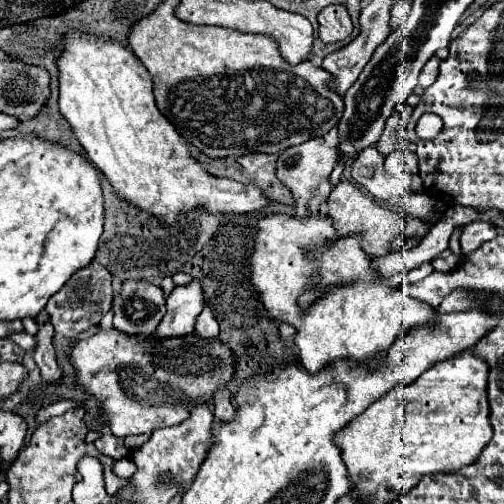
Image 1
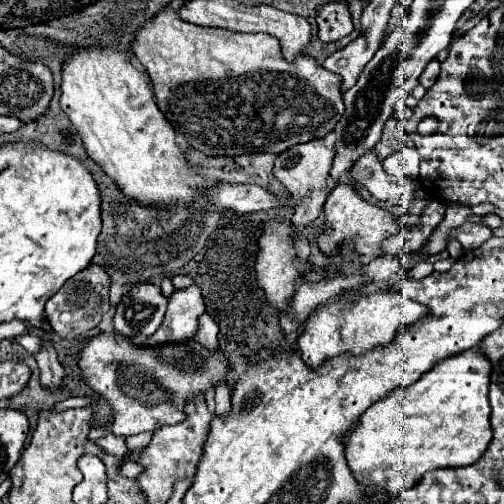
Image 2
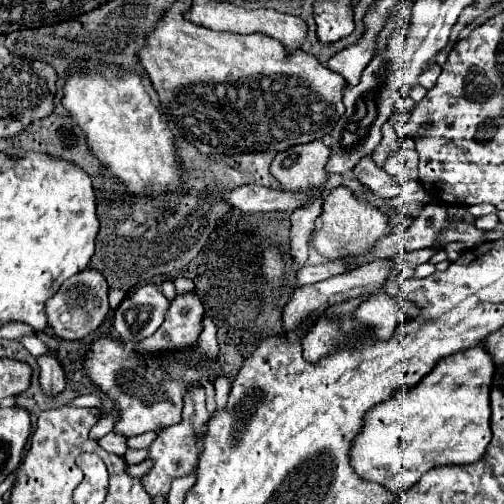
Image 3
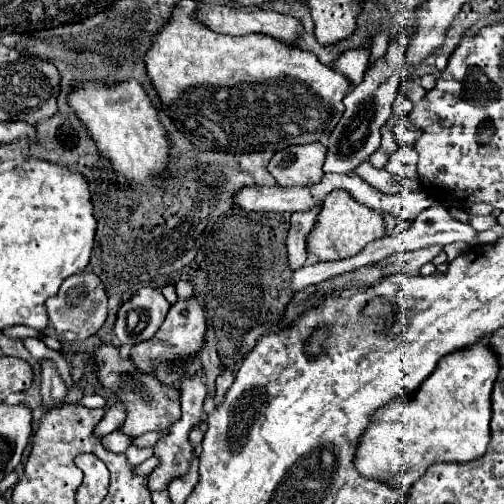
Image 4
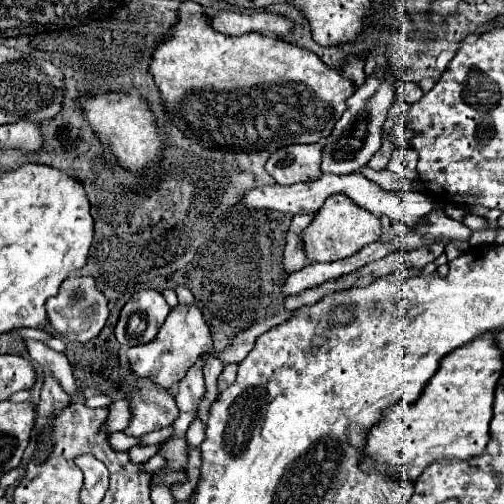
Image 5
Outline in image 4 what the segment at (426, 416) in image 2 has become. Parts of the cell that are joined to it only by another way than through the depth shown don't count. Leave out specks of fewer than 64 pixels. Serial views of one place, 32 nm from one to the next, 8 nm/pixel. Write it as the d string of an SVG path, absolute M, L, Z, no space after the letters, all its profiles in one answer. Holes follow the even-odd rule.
M488 338L444 356L414 398L392 400L392 404L374 414L356 452L360 474L402 486L414 484L436 462L470 462L480 458L490 442L492 388L498 370L500 364Z

